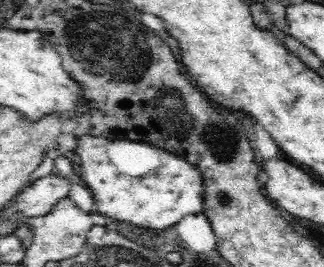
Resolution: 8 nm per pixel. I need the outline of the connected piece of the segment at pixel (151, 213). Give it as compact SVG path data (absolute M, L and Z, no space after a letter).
M88 137L77 142L80 151L76 153L82 157L84 179L104 215L140 227L164 229L184 215L204 209L204 177L186 159L158 147L144 147L136 141Z

